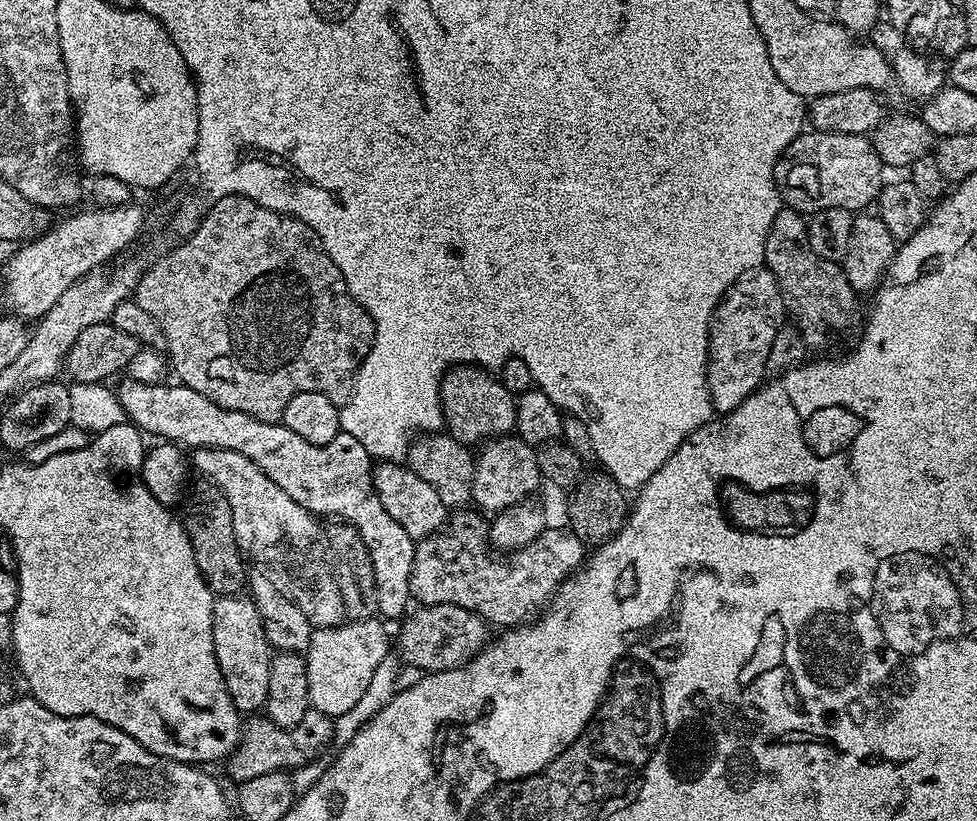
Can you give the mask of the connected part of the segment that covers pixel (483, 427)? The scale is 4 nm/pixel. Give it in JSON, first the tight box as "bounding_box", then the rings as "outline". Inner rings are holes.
{"bounding_box":[440,364,516,446],"outline":[[[459,364],[444,373],[440,384],[447,435],[469,446],[480,446],[498,436],[509,435],[516,426],[516,399],[501,381],[473,364]]]}

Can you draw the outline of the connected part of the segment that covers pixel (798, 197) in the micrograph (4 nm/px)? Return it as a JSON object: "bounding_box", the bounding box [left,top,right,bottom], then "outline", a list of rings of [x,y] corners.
{"bounding_box":[776,130,886,214],"outline":[[[805,130],[778,158],[776,185],[781,201],[795,212],[811,214],[841,208],[856,214],[867,209],[864,208],[867,204],[877,203],[880,190],[886,183],[884,172],[886,165],[880,161],[880,155],[868,136]]]}

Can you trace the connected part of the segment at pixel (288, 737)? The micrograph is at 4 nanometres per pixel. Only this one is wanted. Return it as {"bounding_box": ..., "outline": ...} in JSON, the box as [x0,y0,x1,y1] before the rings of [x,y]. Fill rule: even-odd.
{"bounding_box":[226,707,334,785],"outline":[[[309,707],[302,722],[293,728],[279,728],[274,721],[267,718],[252,718],[243,725],[240,745],[236,751],[228,757],[226,767],[228,776],[236,780],[237,785],[250,782],[250,778],[258,778],[258,774],[268,774],[281,770],[301,768],[303,764],[311,764],[317,759],[316,756],[332,740],[332,726],[334,720],[324,713]]]}

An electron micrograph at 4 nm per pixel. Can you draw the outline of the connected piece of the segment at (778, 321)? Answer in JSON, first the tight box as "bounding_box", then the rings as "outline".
{"bounding_box":[708,267,786,413],"outline":[[[766,267],[744,272],[736,279],[734,286],[720,299],[720,304],[712,316],[710,334],[708,335],[708,389],[712,407],[717,413],[733,412],[754,391],[761,387],[765,379],[764,367],[770,354],[770,345],[774,343],[774,334],[786,322],[786,305],[774,274]]]}

